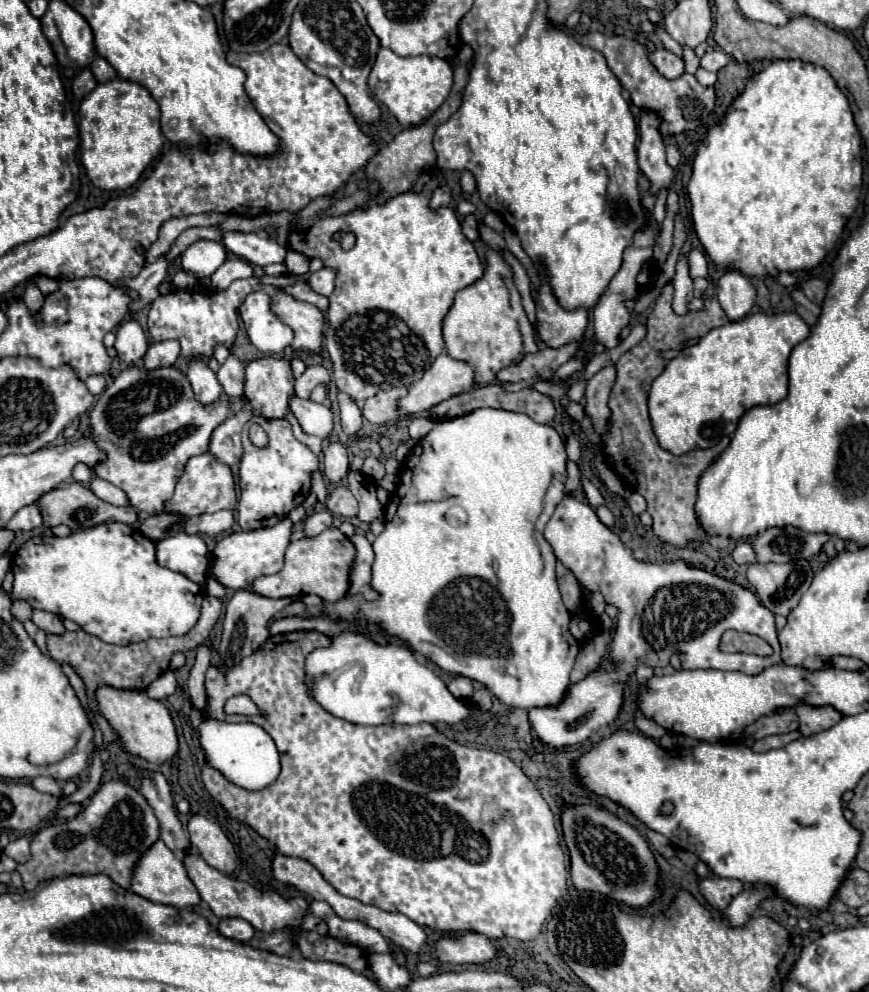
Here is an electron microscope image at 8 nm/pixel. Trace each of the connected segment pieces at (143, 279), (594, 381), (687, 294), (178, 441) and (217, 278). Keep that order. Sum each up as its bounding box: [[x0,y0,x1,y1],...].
[[129,256,169,312],[585,366,615,434],[671,256,693,314],[89,366,229,514],[211,258,253,292]]

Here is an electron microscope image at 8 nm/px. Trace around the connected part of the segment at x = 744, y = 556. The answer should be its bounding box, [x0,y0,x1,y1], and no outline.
[733,542,757,564]

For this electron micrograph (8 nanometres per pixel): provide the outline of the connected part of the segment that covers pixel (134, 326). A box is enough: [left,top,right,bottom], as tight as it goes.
[115,320,149,364]

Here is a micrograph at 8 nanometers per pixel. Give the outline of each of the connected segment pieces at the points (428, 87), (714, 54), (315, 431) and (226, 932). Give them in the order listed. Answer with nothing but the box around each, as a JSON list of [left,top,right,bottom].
[[369,48,453,126],[701,48,731,72],[289,394,333,438],[219,918,255,942]]

